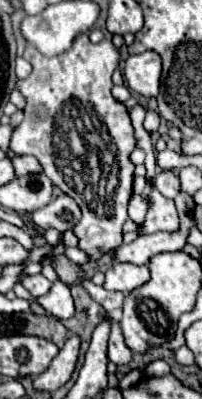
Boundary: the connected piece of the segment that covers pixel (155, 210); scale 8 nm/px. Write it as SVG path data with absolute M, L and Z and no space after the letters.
M158 190L152 192L152 204L144 222L144 228L136 226L132 220L124 222L124 232L142 232L142 234L152 234L158 230L164 232L178 232L180 230L180 222L178 222L178 212L174 206L174 200L164 198Z

